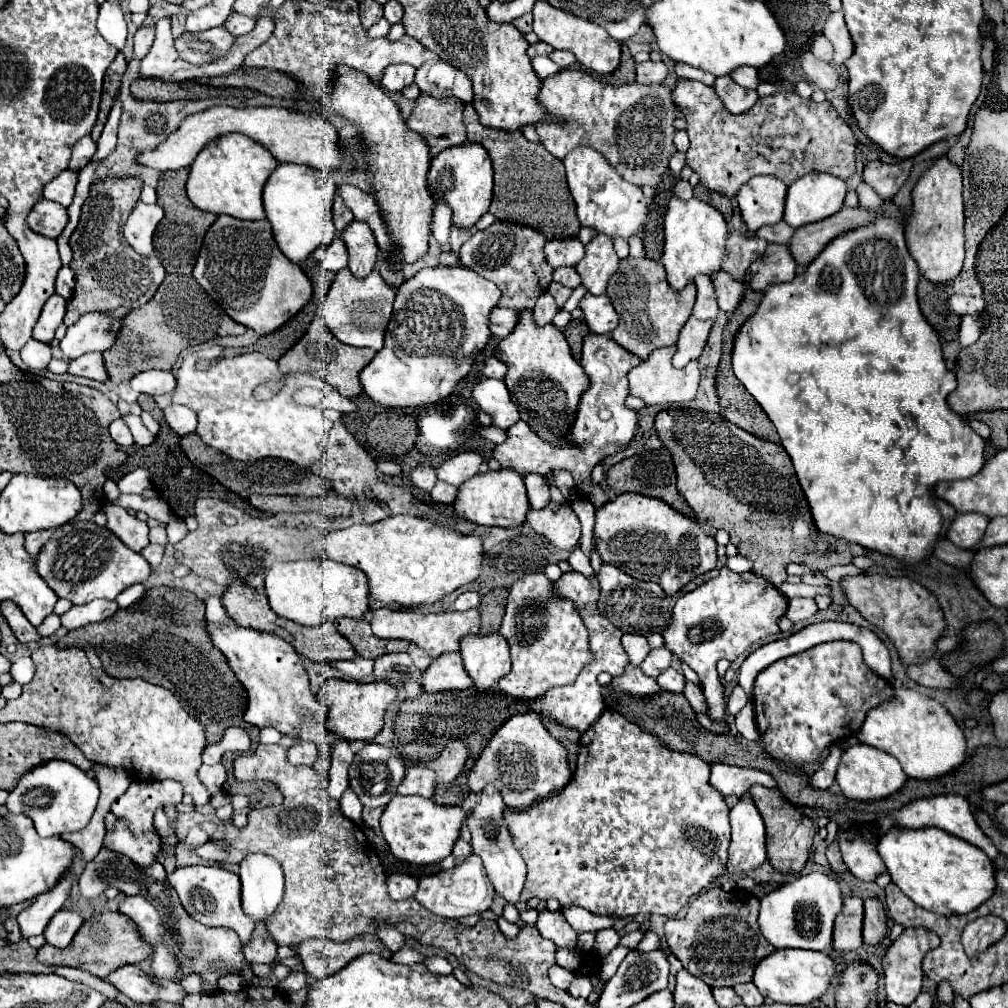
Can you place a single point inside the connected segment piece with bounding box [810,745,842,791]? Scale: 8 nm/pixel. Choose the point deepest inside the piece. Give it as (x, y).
(824, 777)

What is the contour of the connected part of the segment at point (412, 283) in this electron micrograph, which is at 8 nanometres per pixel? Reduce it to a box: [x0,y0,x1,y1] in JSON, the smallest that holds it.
[360,267,502,407]

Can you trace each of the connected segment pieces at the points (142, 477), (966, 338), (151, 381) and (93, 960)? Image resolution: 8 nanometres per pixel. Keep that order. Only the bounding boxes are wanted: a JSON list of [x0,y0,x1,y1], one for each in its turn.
[[118,469,150,493],[958,315,982,347],[130,371,176,395],[38,911,152,977]]

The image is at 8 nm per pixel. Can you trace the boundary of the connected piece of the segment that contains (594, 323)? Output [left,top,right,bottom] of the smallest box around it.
[578,293,618,333]

